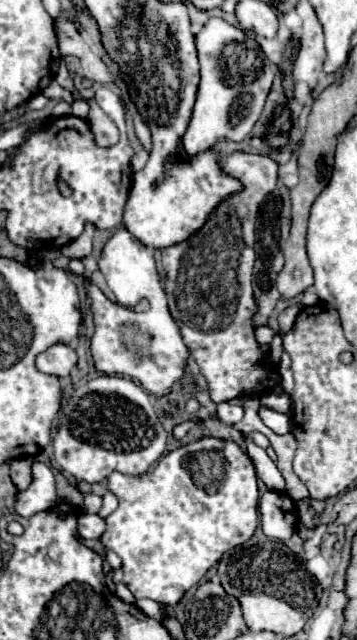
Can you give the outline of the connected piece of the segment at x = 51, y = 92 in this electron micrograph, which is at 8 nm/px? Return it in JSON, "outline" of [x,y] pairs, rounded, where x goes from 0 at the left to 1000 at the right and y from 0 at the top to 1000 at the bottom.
{"outline":[[[154,125],[120,141],[120,147],[132,150],[132,153],[160,153],[160,150],[171,150],[176,156],[188,156],[188,159],[204,159],[204,153],[199,153],[199,147],[182,141],[182,138],[171,138]]]}

